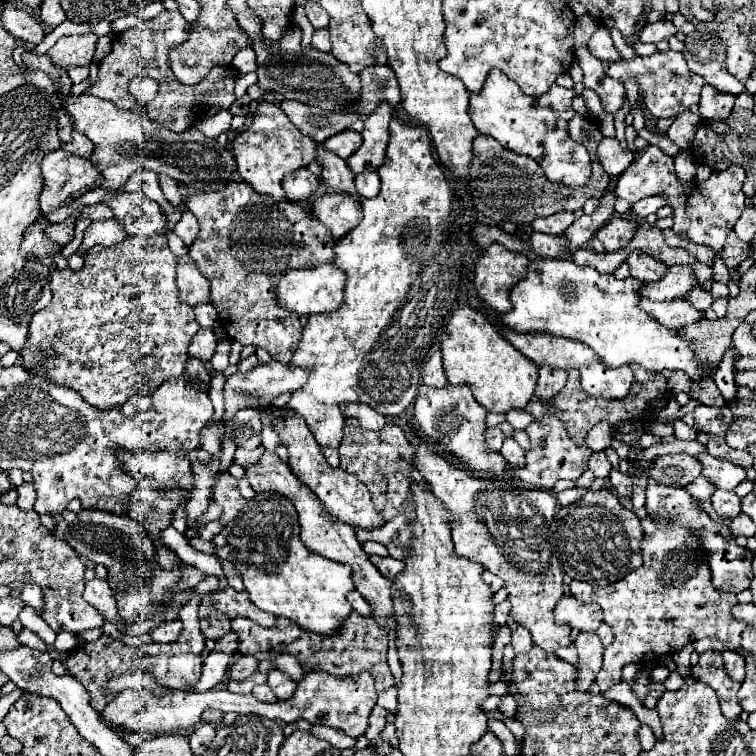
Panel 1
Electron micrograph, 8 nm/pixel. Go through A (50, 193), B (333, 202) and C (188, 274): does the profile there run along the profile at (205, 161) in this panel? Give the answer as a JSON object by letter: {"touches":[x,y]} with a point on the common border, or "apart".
{"A":{"touches":[98,170]},"B":"apart","C":"apart"}

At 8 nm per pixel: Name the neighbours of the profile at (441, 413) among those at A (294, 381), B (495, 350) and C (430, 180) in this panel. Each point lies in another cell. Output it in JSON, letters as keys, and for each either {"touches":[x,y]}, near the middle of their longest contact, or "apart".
{"A":"apart","B":{"touches":[471,393]},"C":{"touches":[416,395]}}

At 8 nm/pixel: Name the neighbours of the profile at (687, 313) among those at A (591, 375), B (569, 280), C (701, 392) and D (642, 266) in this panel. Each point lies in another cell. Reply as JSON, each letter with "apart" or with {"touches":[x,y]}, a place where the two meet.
{"A":"apart","B":{"touches":[653,317]},"C":"apart","D":"apart"}

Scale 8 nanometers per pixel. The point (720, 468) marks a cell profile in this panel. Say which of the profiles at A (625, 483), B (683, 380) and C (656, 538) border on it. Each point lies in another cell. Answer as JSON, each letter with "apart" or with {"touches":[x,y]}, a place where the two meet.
{"A":"apart","B":"apart","C":"apart"}

